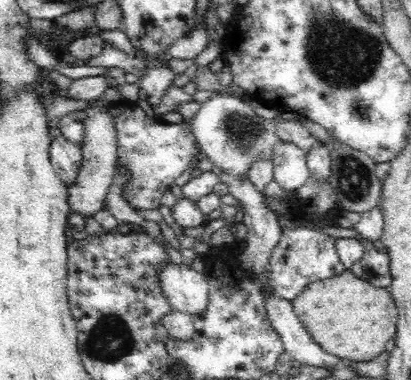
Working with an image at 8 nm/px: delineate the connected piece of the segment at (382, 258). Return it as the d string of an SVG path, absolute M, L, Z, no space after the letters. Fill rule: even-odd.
M368 247L363 257L350 267L351 273L359 279L368 281L377 288L389 289L392 277L389 269L389 254Z

